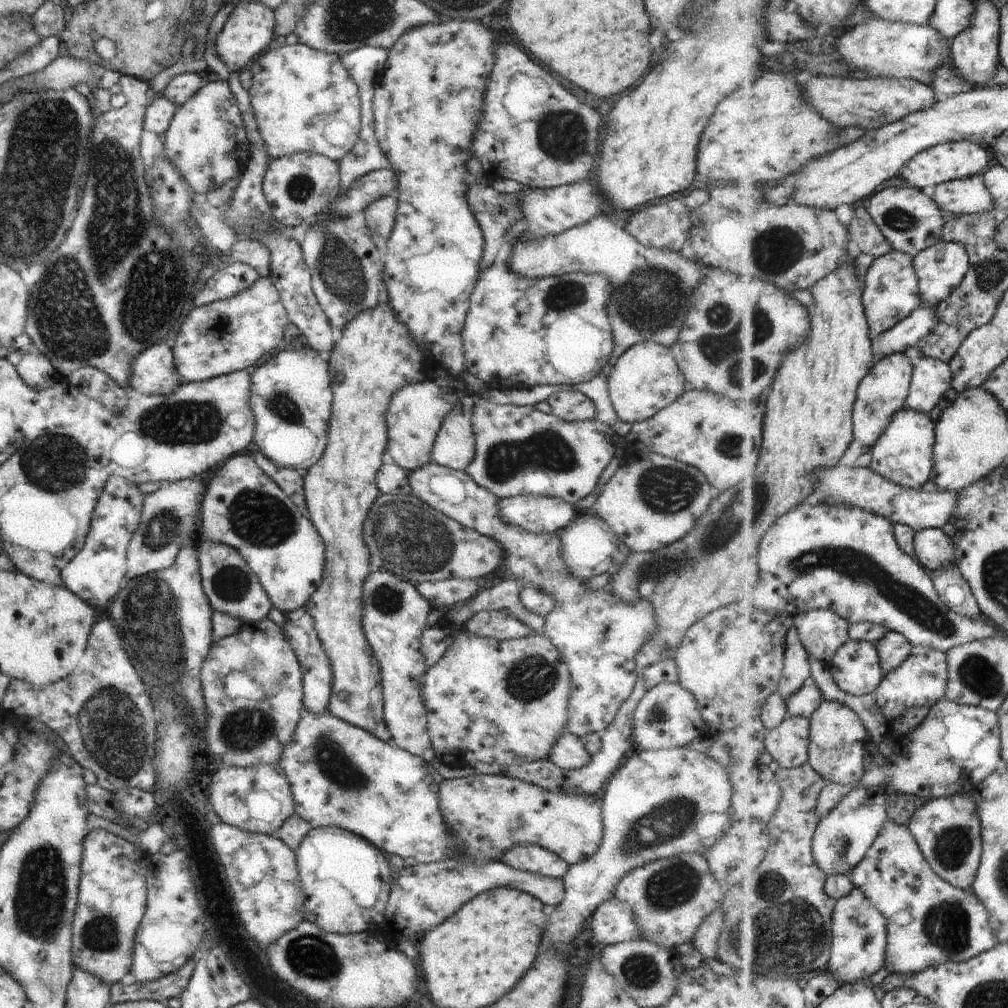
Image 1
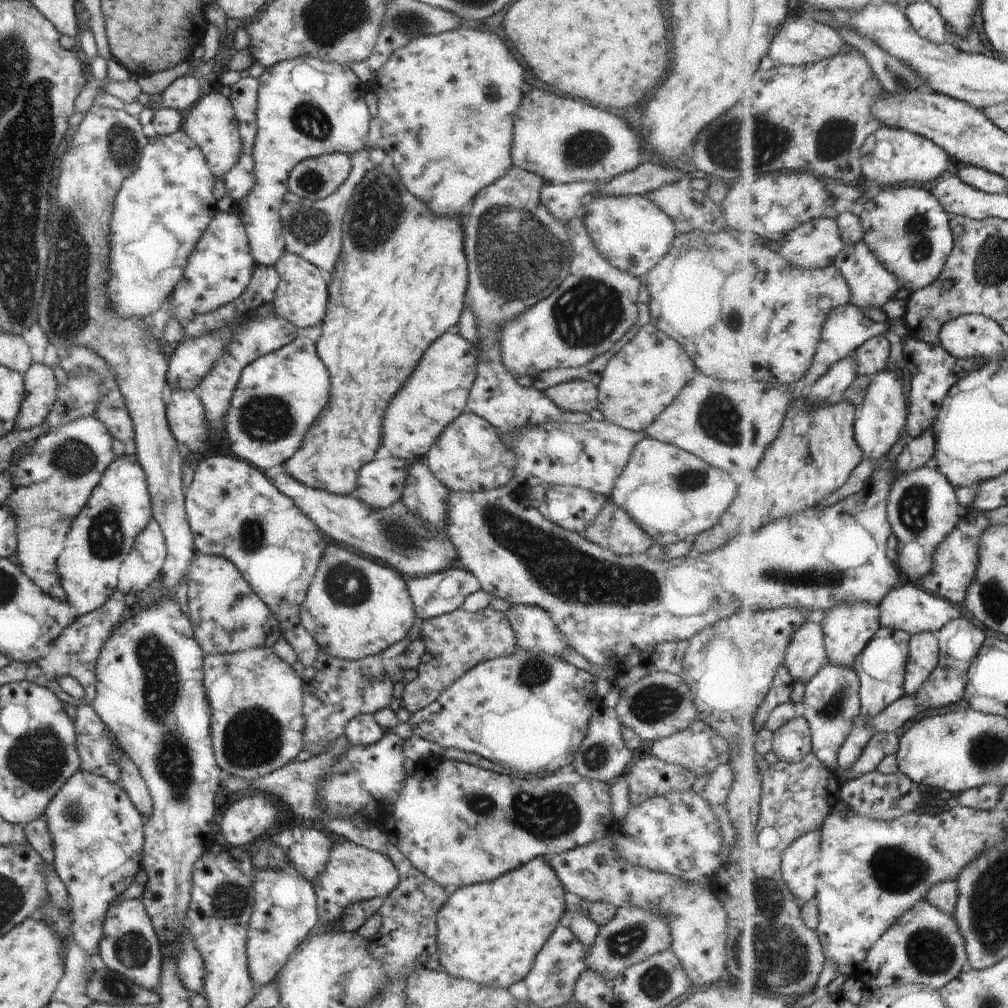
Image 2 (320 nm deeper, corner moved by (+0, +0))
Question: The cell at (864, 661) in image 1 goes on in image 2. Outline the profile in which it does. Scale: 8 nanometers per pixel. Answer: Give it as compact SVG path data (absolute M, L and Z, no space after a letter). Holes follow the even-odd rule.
M840 603L825 612L821 620L826 632L827 649L830 660L841 667L854 667L859 656L867 650L867 646L876 635L880 634L882 625L881 605L878 603Z

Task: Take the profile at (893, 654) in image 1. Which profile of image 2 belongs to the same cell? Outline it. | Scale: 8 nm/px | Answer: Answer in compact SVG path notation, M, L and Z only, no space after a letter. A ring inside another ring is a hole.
M882 627L880 634L876 635L867 650L859 656L855 669L861 676L861 700L863 711L861 715L873 719L891 707L897 700L907 695L906 682L907 666L911 660L912 635L905 630L896 630Z

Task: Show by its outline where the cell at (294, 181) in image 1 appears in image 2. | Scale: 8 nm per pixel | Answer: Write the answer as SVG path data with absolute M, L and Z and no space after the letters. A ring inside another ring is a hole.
M342 153L309 158L290 170L287 190L301 199L319 201L334 194L351 170L350 156Z

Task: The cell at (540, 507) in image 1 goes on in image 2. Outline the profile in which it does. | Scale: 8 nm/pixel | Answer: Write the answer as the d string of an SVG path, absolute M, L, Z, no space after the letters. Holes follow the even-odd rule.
M540 484L536 487L528 487L521 490L522 498L526 499L529 506L538 510L544 518L568 531L578 533L586 530L598 516L602 504L606 502L604 496L588 492L584 488L574 486L562 486L554 484Z

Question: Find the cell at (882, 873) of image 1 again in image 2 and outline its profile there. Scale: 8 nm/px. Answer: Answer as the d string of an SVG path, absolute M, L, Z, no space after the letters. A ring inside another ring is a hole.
M930 901L919 902L910 912L907 912L869 952L865 968L873 977L872 984L878 987L892 985L926 985L942 990L953 980L959 978L969 967L967 940L959 928L956 916L952 917Z

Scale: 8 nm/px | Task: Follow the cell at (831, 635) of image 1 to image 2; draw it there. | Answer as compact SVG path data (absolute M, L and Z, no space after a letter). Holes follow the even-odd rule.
M816 621L806 623L796 633L785 662L796 683L810 684L825 664L831 662L826 638L823 624Z

